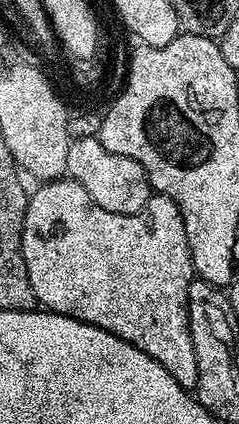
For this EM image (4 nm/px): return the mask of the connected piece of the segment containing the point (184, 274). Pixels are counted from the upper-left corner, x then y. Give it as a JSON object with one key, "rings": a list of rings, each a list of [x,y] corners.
{"rings":[[[49,180],[38,187],[30,193],[21,234],[25,270],[36,301],[48,312],[65,314],[117,334],[117,338],[149,354],[153,362],[161,362],[177,378],[177,386],[193,390],[197,386],[197,354],[193,354],[187,317],[187,291],[193,269],[181,210],[169,197],[153,194],[137,214],[109,214],[85,194],[85,186],[76,180]]]}

